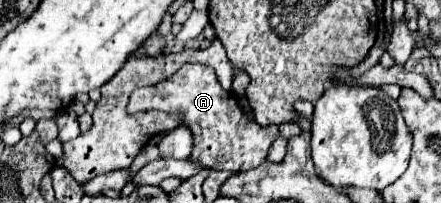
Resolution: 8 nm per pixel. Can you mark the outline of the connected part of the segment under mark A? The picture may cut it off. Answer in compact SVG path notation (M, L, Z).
M184 64L176 74L158 84L136 89L129 98L127 112L133 114L150 108L168 108L184 116L184 126L194 134L192 158L212 170L244 172L260 166L266 160L268 148L280 136L278 126L260 126L250 120L236 104L232 92L226 92L212 68L202 64Z

